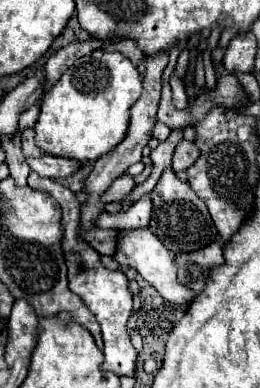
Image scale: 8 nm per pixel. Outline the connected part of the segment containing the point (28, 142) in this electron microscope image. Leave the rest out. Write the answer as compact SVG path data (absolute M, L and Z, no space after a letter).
M34 129L22 131L22 151L24 151L26 157L40 157L40 155L44 155L42 149L34 141Z

